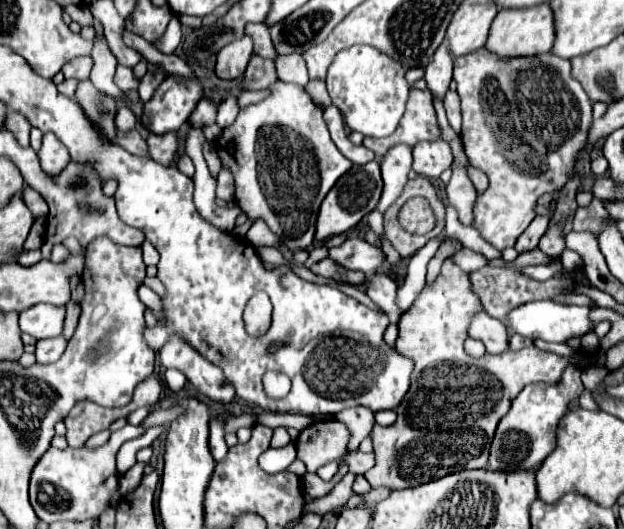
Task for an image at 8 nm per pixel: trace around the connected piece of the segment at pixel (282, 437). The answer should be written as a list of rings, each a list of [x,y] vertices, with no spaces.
[[[275,428],[275,430],[273,430],[271,446],[273,446],[273,448],[281,448],[281,446],[285,446],[287,442],[291,442],[291,436],[289,436],[287,428]]]

